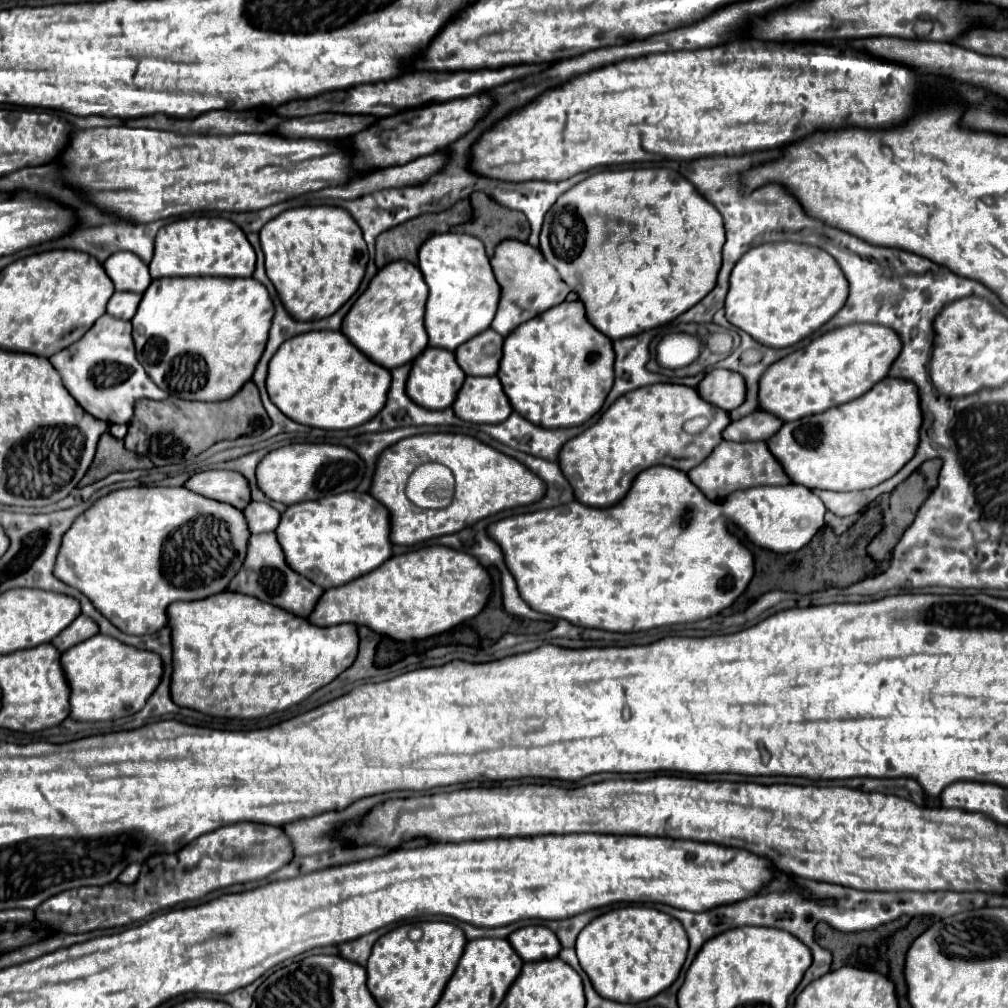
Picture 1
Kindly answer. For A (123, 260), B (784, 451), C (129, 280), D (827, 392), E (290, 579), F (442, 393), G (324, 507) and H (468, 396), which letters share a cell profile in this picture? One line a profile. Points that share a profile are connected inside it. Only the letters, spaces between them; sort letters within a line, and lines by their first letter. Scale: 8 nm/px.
A C
B
D
E
F
G
H

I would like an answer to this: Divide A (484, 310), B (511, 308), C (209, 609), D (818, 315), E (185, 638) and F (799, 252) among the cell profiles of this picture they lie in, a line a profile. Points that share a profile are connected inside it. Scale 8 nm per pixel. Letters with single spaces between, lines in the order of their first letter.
A
B
C E
D F

